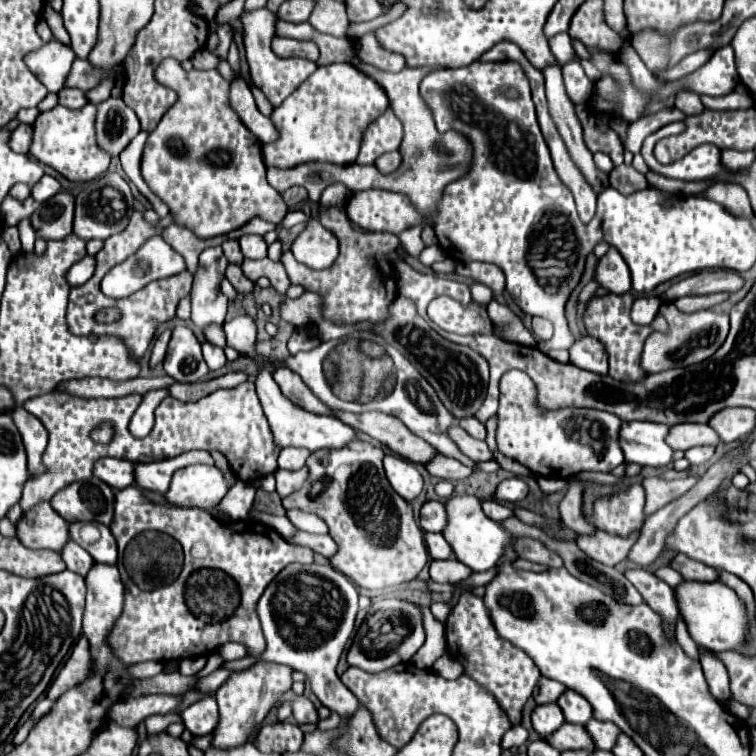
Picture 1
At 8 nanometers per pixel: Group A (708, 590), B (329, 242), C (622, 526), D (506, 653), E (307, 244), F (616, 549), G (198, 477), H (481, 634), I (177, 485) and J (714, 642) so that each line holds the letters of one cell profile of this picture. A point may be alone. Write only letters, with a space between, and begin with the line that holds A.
A J
B E
C
D H
F
G I

